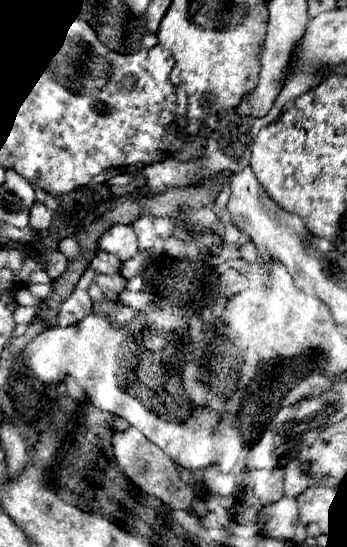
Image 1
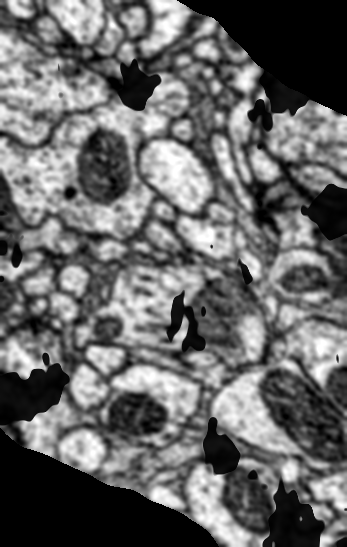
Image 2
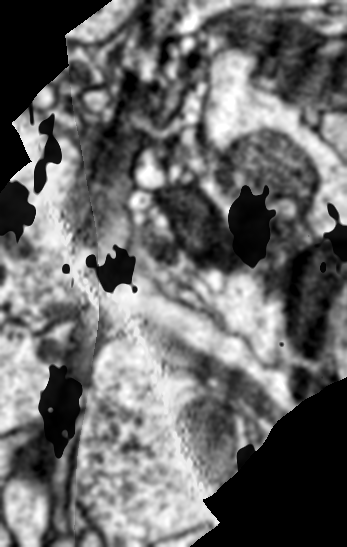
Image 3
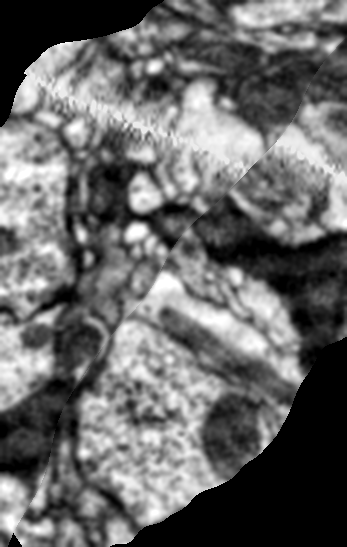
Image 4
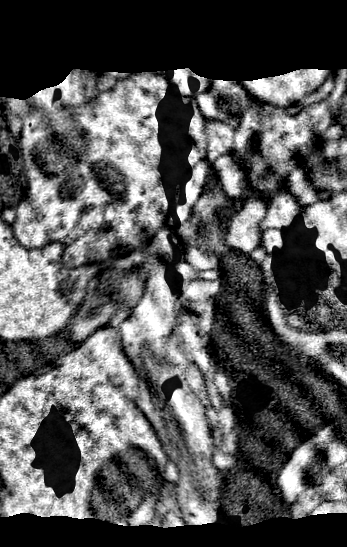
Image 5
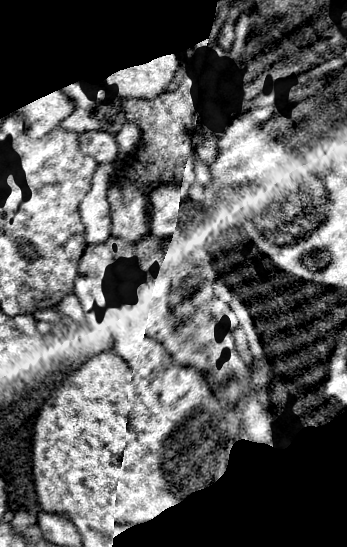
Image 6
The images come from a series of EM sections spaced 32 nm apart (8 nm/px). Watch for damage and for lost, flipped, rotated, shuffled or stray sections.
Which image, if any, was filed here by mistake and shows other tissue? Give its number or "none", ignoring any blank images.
2

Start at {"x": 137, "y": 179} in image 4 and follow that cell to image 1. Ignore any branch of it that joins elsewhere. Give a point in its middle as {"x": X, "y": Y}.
{"x": 119, "y": 240}

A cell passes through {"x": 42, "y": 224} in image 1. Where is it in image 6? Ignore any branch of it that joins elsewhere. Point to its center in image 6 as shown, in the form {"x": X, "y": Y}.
{"x": 100, "y": 145}

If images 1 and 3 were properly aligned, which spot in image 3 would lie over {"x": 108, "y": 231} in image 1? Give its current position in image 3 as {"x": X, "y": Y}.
{"x": 135, "y": 165}

